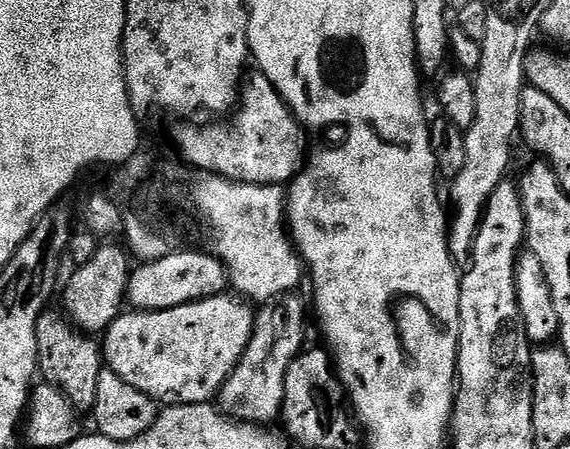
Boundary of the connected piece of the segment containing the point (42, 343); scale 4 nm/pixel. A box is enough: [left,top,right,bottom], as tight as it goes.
[36,308,104,412]

